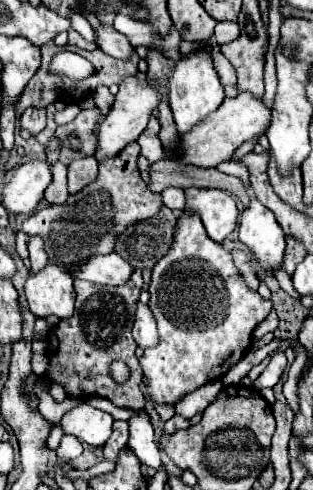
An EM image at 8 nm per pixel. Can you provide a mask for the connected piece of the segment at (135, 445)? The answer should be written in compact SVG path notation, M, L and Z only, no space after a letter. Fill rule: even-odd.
M133 416L129 420L131 424L131 438L129 438L129 448L131 452L139 458L141 464L151 466L155 470L161 468L161 458L159 458L159 446L153 438L153 428L147 416Z

